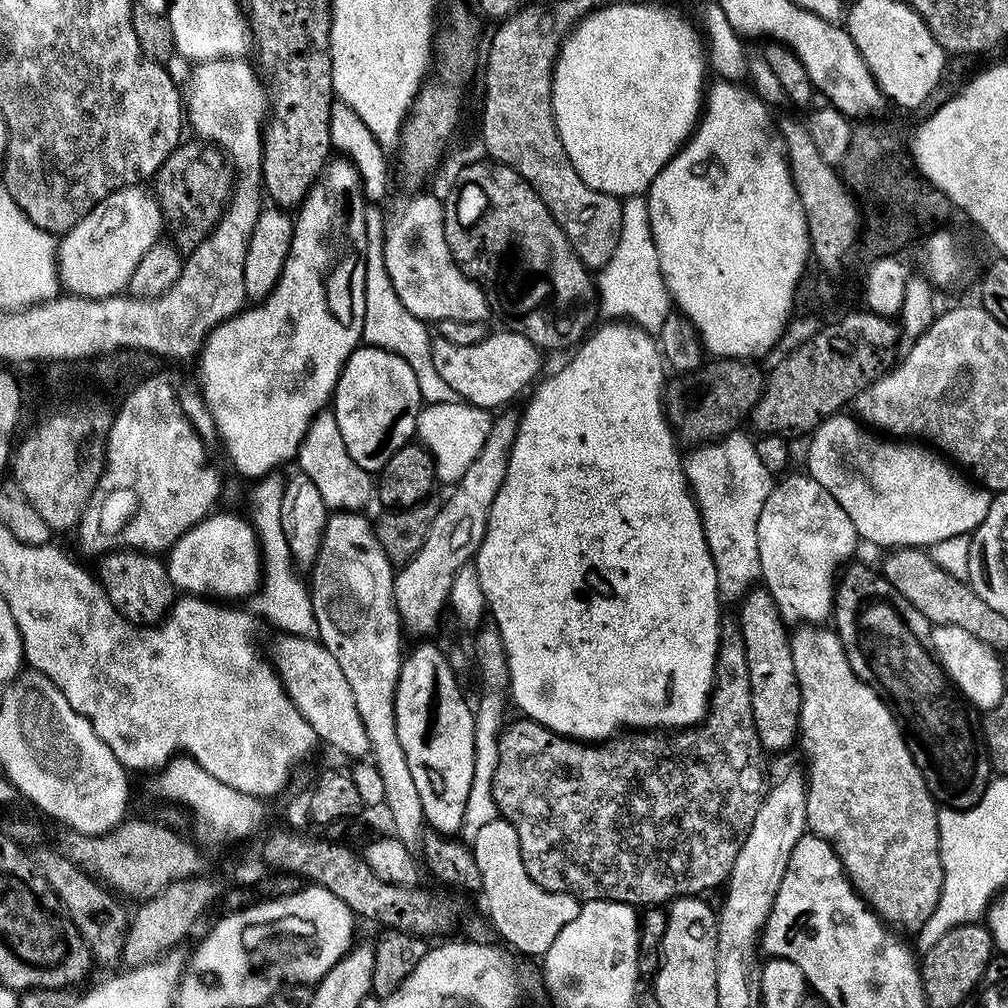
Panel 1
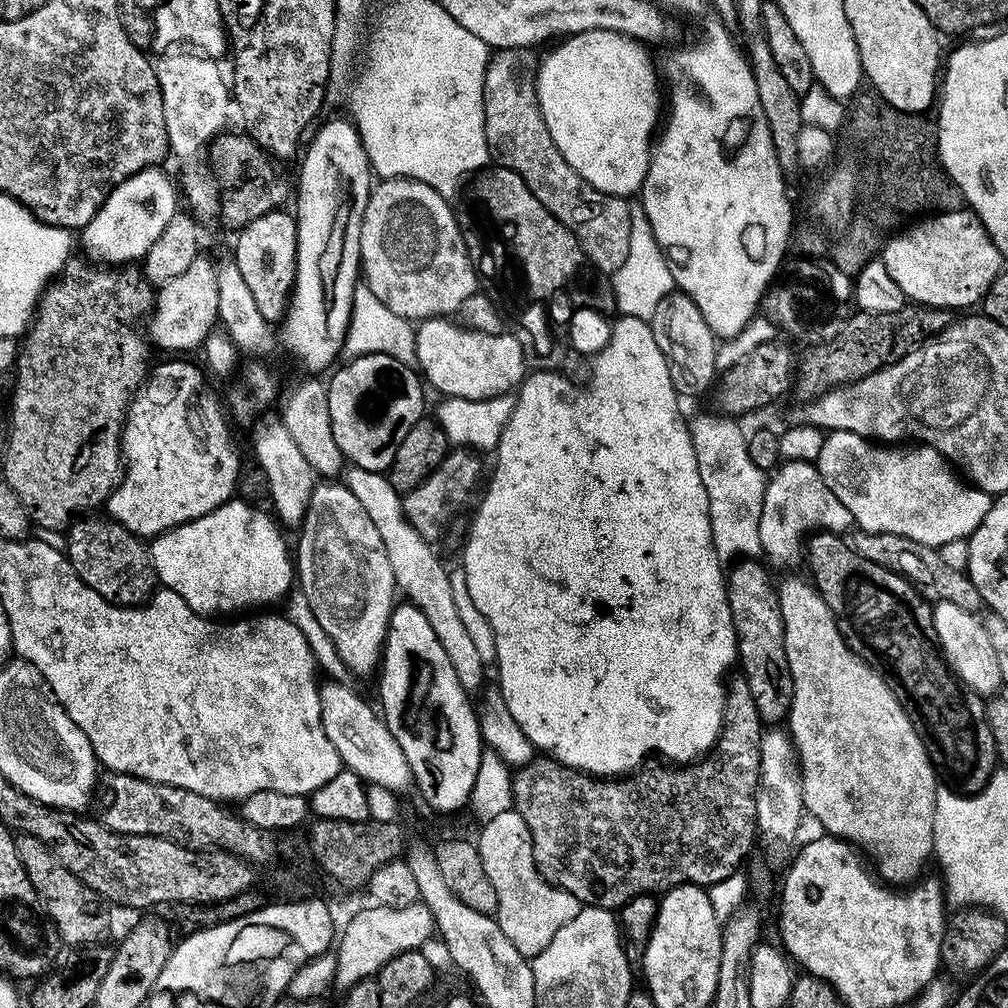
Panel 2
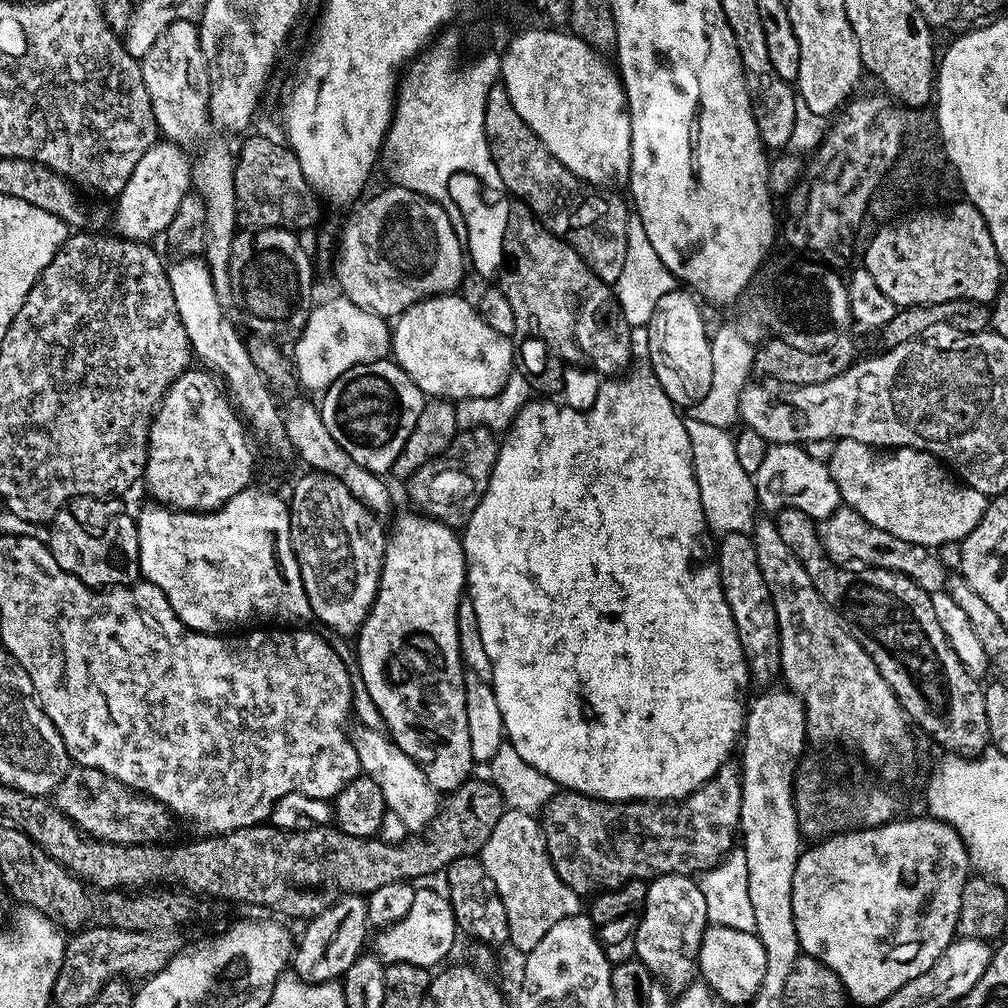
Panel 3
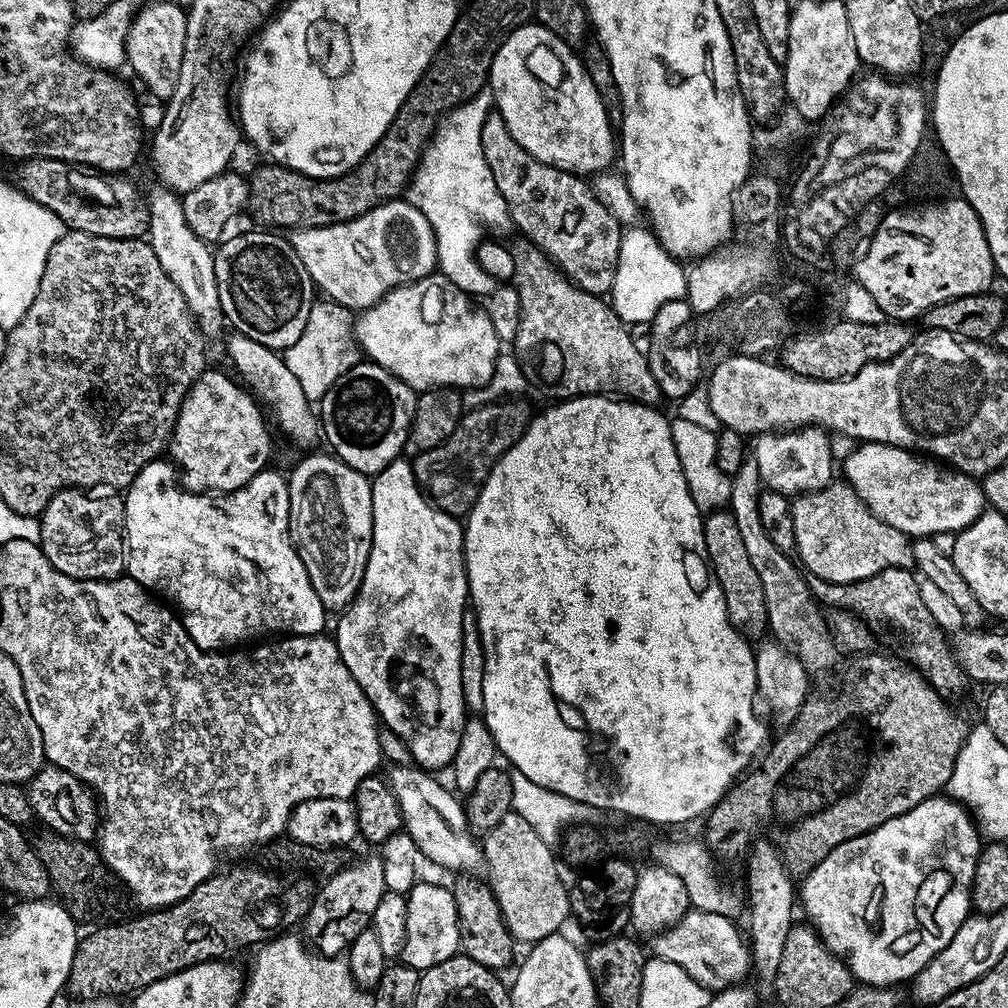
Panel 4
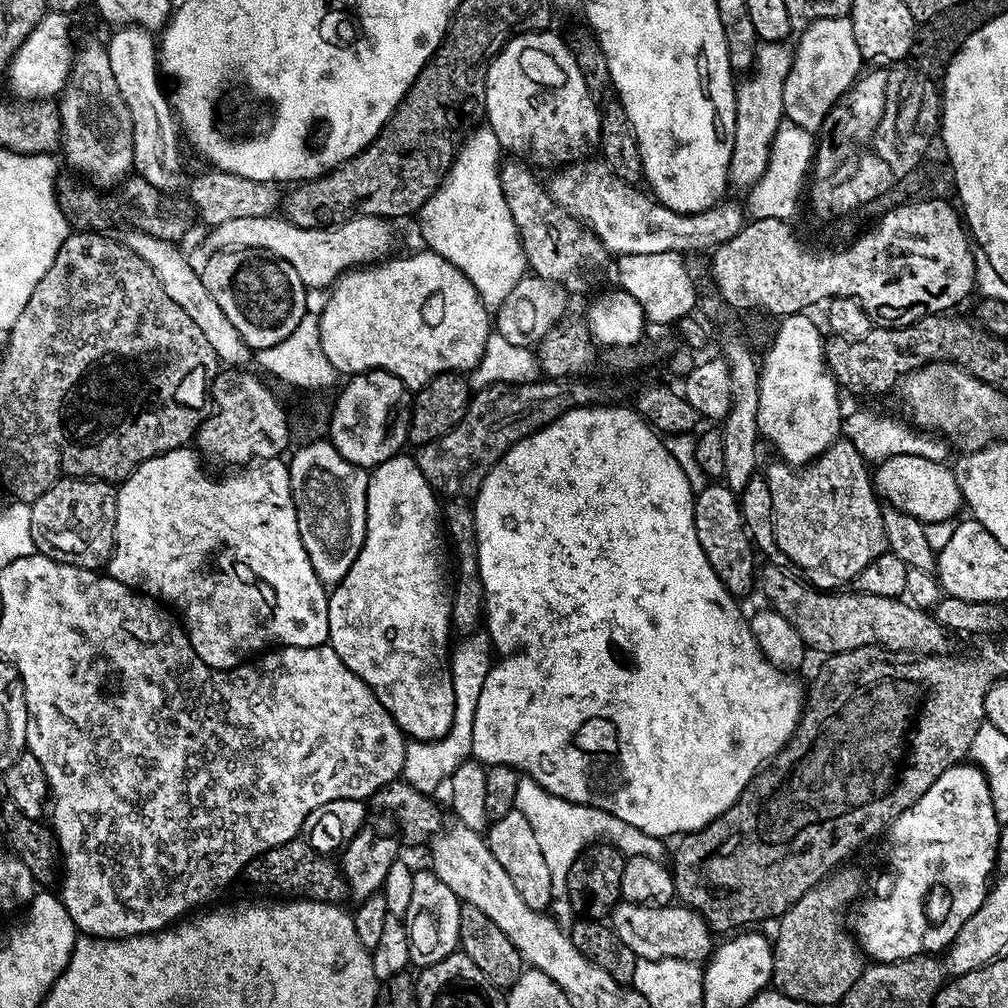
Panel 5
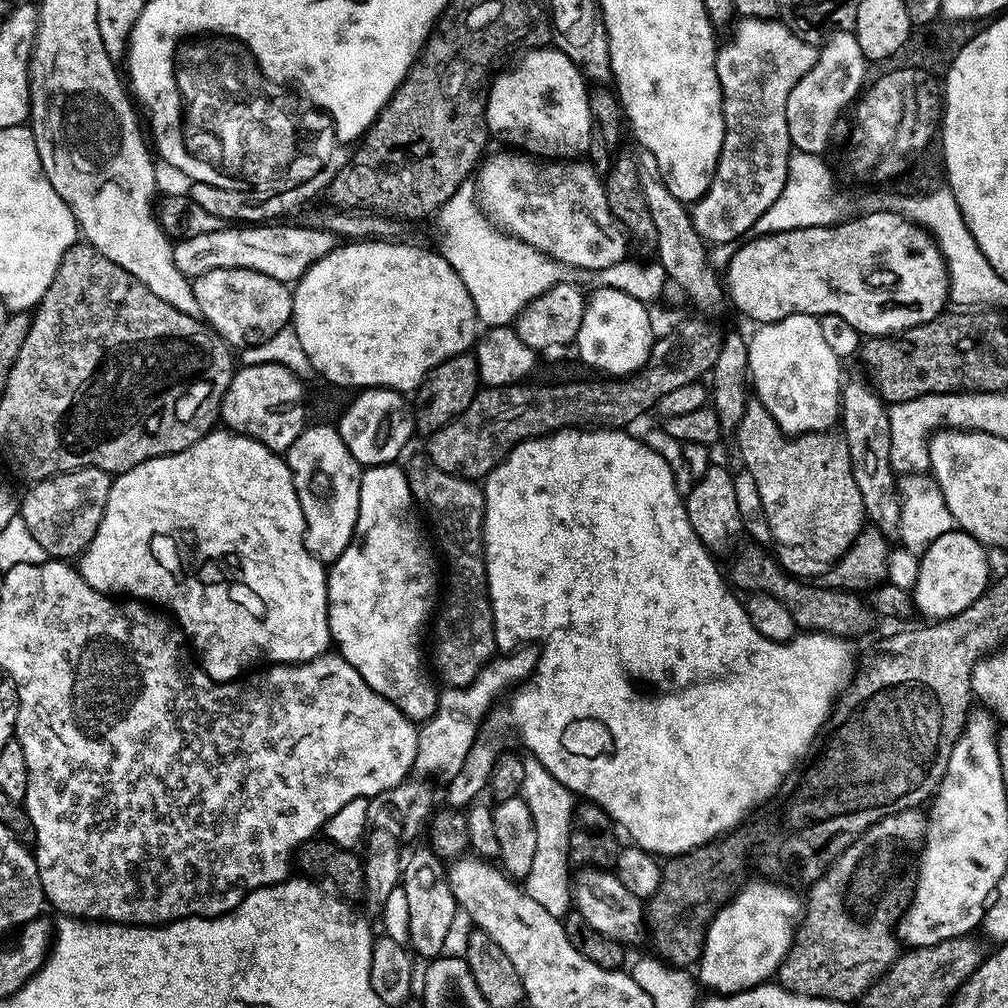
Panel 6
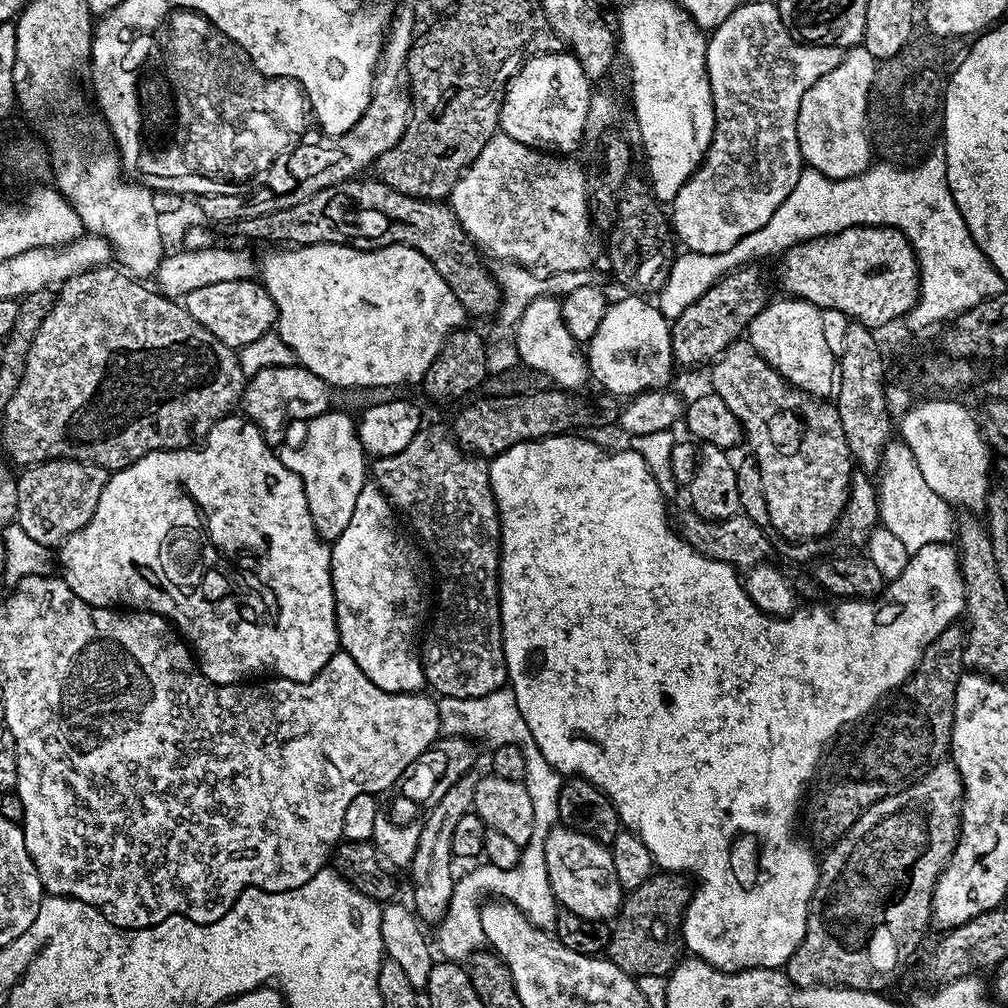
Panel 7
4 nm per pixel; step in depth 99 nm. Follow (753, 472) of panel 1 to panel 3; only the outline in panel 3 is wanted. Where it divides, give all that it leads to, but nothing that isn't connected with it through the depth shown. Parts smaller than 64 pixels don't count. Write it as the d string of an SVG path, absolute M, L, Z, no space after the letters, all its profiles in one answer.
M685 419L684 425L692 447L692 469L694 470L694 478L698 482L698 494L702 498L705 525L711 531L713 528L717 537L734 534L735 532L751 533L754 527L752 511L757 511L758 508L756 481L753 473L742 470L742 465L738 463L738 452L733 433L727 428L710 426L709 423L689 419Z

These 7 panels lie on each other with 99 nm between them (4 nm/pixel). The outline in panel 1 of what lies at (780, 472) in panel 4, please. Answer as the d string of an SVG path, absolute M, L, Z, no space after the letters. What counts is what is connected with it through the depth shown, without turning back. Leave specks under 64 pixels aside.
M787 476L773 487L766 506L762 506L762 518L754 521L754 554L760 560L763 587L780 607L785 621L804 620L800 622L820 626L833 615L838 573L855 557L858 537L850 514L813 476Z

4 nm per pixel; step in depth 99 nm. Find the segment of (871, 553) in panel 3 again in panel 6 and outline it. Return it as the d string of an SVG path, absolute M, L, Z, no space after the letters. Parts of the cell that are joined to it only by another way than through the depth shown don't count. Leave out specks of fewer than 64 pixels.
M752 398L734 439L744 459L743 471L754 474L754 482L758 482L758 498L762 498L764 523L770 536L784 548L805 552L816 564L831 565L846 555L848 547L864 531L866 517L843 435L829 430L789 436L774 422L766 406Z

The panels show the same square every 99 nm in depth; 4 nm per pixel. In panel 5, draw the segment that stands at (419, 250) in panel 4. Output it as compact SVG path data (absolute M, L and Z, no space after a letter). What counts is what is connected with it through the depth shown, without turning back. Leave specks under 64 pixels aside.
M280 214L233 218L208 232L208 244L212 252L251 250L285 260L294 266L294 270L298 270L298 278L302 278L305 289L327 289L335 285L345 272L371 266L383 261L391 253L388 251L392 248L392 232L388 224L387 219L379 216L357 216L334 228L299 228Z

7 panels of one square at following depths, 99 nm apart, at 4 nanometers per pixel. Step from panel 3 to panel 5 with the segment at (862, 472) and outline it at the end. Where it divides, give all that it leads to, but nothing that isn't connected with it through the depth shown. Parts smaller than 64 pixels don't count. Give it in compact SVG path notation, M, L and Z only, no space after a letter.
M892 456L879 461L874 468L874 487L885 505L923 520L925 525L952 520L964 504L955 471L947 463L921 456Z

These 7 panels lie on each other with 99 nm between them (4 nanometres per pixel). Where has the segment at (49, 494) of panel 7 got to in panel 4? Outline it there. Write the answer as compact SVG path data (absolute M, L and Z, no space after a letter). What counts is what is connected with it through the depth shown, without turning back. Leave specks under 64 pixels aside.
M64 488L58 494L54 494L54 498L50 498L50 502L48 505L44 507L44 511L40 513L38 519L40 521L40 549L44 551L46 554L46 558L52 563L53 566L57 568L62 574L66 574L70 578L74 578L75 580L114 580L120 577L123 577L126 572L126 541L124 539L124 502L123 499L119 495L116 494L108 494L112 496L96 496L100 494L93 494L91 491L88 490L81 490L78 488Z

